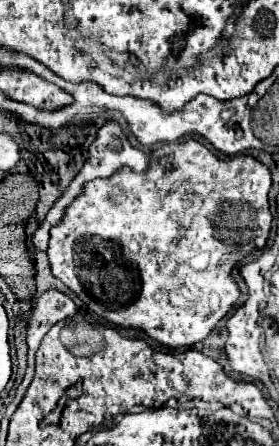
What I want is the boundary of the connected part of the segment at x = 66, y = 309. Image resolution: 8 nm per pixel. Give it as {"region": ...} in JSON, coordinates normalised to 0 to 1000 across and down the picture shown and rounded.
{"region":[[[208,648],[158,652],[115,684],[100,733],[93,733],[93,769],[100,769],[100,818],[122,818],[122,791],[172,747],[172,738],[222,715],[244,715],[272,702],[265,675]]]}

